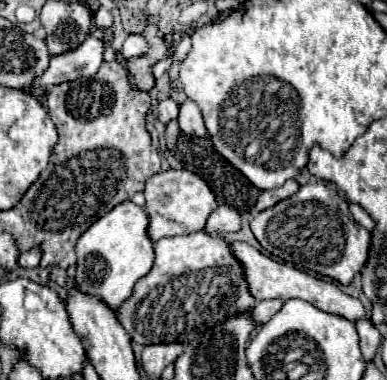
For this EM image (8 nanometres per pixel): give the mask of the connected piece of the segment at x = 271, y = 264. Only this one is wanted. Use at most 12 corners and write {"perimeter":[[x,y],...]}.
{"perimeter":[[232,242],[256,300],[302,298],[358,322],[366,310],[334,282]]}

